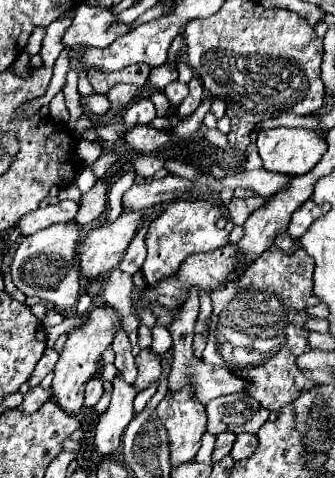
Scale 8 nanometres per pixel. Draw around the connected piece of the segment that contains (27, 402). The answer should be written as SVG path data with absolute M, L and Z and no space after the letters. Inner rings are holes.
M36 385L32 387L26 395L24 395L24 401L22 405L18 407L20 411L26 411L26 413L32 413L36 411L42 403L46 403L48 399L52 399L52 389L44 389L42 385Z

